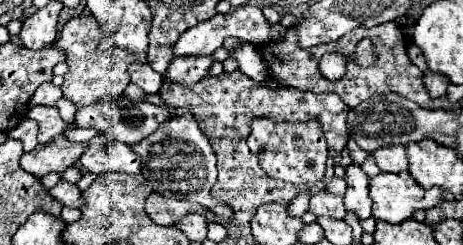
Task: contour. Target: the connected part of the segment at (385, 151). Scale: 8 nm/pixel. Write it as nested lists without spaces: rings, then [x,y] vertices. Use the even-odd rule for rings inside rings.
[[[390,144],[390,146],[380,146],[374,150],[376,164],[382,172],[402,172],[408,170],[408,158],[406,150],[402,144]]]

